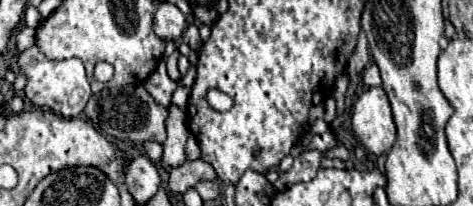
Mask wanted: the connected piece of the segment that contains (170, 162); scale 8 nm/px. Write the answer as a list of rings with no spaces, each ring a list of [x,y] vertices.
[[[169,106],[169,118],[167,118],[167,140],[163,142],[163,156],[157,162],[163,170],[179,168],[187,162],[187,122],[185,114],[177,106]]]

